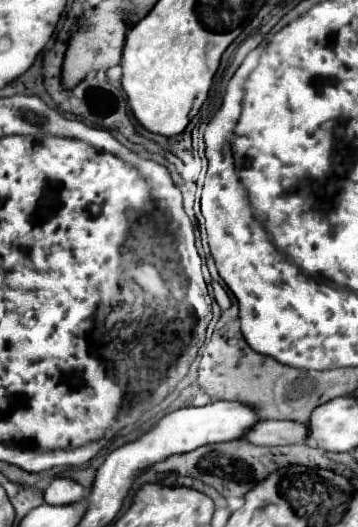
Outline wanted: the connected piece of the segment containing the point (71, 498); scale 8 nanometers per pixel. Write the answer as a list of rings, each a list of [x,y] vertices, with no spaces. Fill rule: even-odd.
[[[53,480],[45,488],[45,502],[51,506],[63,506],[63,504],[75,504],[83,500],[85,490],[73,482],[73,480]]]

